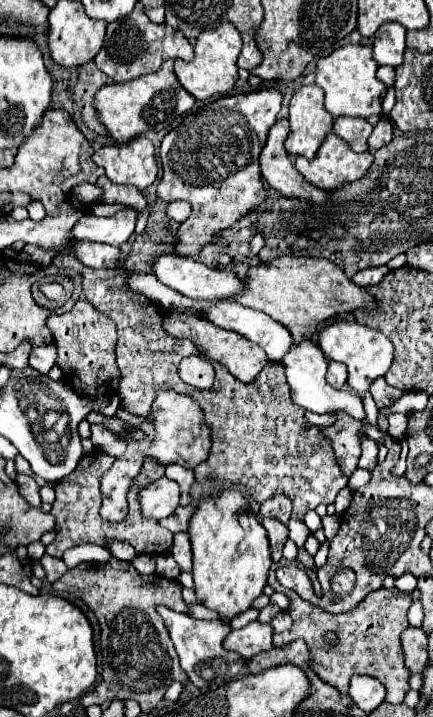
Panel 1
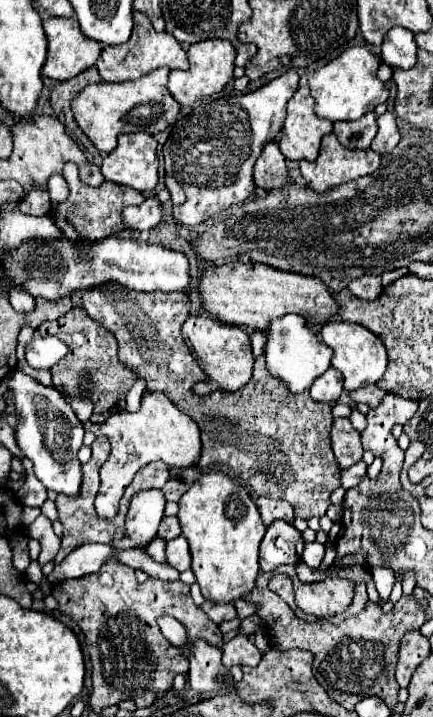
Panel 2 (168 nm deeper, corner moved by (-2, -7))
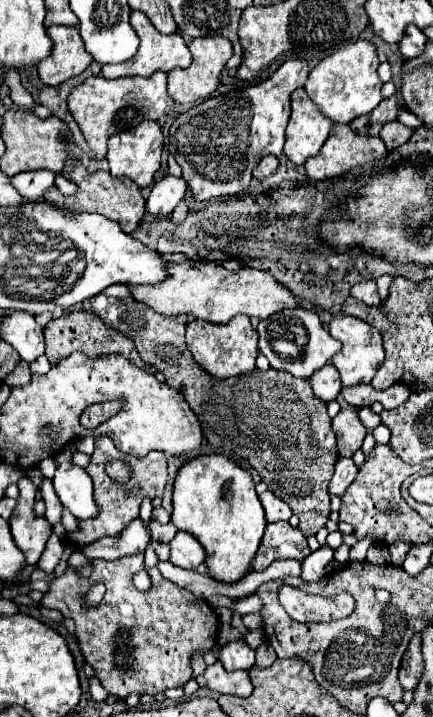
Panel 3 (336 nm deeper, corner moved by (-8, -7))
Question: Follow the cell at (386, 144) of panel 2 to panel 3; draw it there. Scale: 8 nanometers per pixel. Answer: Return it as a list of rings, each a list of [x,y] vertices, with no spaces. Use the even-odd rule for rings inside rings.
[[[390,121],[380,131],[380,139],[384,141],[384,145],[390,151],[396,149],[396,147],[400,147],[400,145],[404,145],[410,139],[410,135],[412,135],[412,129],[404,127],[400,121]]]

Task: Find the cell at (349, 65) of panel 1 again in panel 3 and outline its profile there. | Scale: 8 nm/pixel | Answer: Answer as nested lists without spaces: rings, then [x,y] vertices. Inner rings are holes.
[[[356,41],[346,45],[344,49],[336,51],[334,55],[322,59],[310,73],[306,81],[306,93],[316,103],[316,107],[334,123],[350,123],[352,119],[366,115],[372,111],[380,101],[380,89],[382,81],[376,73],[380,61],[376,47],[370,41]]]

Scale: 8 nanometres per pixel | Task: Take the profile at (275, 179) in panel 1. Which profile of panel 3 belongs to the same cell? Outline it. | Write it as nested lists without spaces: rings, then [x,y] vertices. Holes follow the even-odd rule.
[[[268,155],[268,157],[264,157],[264,159],[258,163],[258,167],[256,167],[256,171],[254,171],[252,175],[254,175],[254,179],[262,181],[262,179],[266,179],[266,177],[274,175],[274,171],[278,169],[278,165],[280,165],[278,157],[274,157],[274,155]]]

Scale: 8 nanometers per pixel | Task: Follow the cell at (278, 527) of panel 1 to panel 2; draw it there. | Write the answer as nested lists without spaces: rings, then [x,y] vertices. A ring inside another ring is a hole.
[[[274,521],[268,525],[260,543],[260,569],[274,571],[280,565],[298,563],[302,545],[302,533],[294,525],[286,521]]]

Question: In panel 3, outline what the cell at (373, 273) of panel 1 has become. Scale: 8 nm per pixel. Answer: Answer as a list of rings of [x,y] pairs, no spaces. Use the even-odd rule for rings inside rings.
[[[362,281],[362,283],[354,285],[350,293],[356,299],[364,301],[366,305],[380,305],[380,297],[378,297],[378,291],[376,291],[376,281]]]

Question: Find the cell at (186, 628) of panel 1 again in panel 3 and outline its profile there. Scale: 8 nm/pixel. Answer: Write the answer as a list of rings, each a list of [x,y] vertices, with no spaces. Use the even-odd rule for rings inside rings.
[[[216,661],[212,667],[206,667],[204,679],[206,687],[216,693],[238,695],[238,697],[248,697],[252,693],[248,671],[226,671],[220,661]]]

